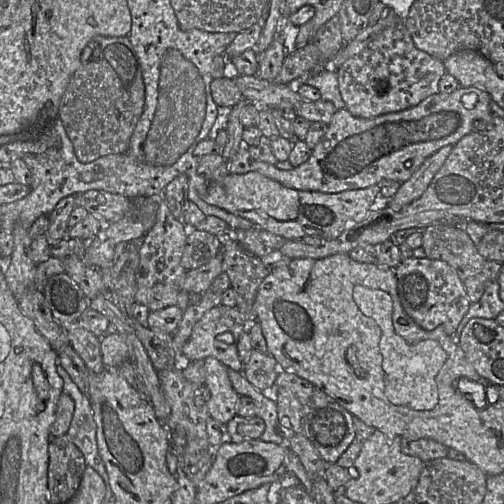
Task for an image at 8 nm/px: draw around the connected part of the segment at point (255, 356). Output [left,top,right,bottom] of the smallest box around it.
[242,349,277,392]

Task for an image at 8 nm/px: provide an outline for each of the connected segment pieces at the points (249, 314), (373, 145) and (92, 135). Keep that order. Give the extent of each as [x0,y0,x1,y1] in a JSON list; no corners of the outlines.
[[218,239,271,323],[228,86,492,193],[58,36,145,163]]

